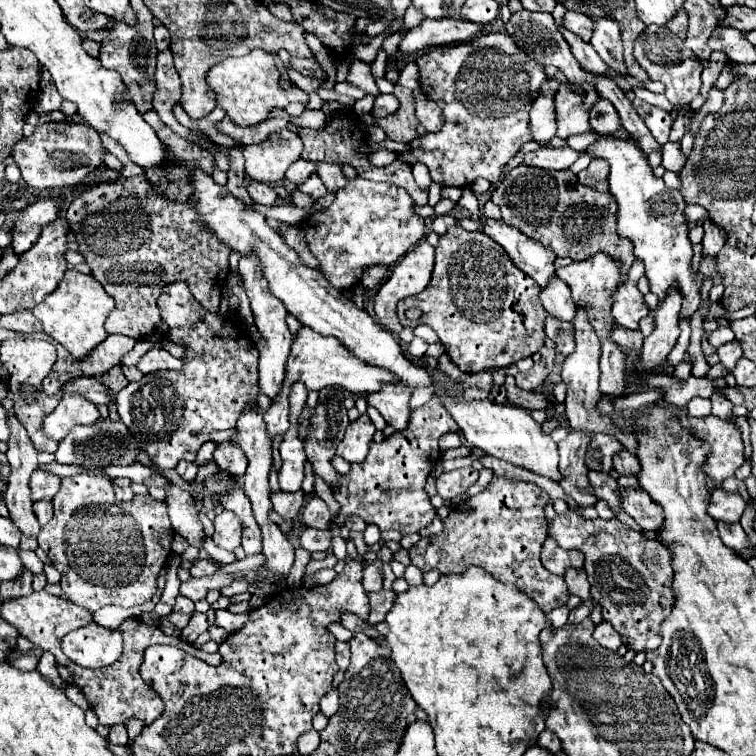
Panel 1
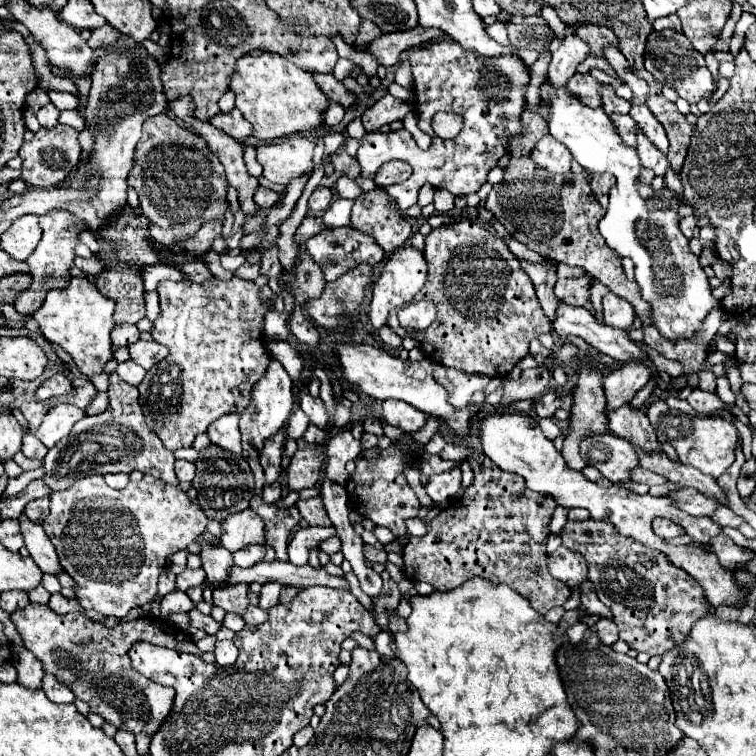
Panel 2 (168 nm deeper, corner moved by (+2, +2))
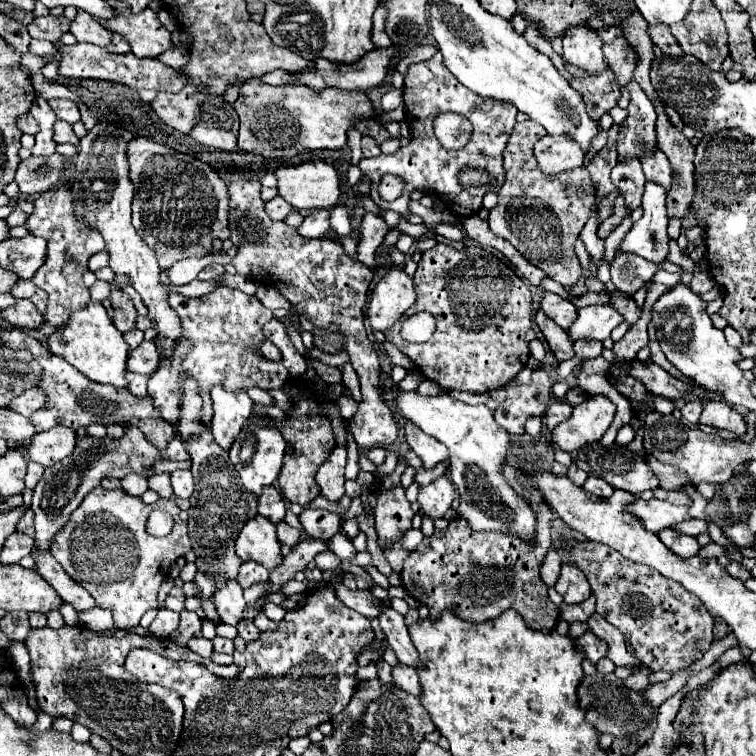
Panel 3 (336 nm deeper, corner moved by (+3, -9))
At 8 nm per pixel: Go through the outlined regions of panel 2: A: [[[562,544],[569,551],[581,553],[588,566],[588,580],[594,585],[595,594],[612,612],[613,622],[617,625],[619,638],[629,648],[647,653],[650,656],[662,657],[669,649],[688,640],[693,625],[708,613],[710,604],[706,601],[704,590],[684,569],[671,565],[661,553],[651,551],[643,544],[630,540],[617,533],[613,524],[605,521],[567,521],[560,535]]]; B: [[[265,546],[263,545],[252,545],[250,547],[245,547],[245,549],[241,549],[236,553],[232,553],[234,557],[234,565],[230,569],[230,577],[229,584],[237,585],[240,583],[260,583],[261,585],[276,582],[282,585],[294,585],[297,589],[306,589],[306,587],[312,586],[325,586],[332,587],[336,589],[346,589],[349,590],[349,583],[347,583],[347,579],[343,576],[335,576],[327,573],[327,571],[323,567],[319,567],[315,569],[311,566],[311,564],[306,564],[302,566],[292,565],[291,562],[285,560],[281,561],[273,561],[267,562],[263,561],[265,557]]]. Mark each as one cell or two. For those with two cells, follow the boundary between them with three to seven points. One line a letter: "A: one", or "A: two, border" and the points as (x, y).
A: one
B: two, border (262, 561), (249, 567), (234, 565)

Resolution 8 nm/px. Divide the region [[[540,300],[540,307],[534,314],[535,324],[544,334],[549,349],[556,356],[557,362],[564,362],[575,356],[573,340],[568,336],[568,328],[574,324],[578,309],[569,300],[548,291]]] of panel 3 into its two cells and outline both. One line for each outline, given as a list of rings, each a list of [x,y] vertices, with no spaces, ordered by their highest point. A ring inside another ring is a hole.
[[[546,291],[541,299],[540,307],[544,314],[554,320],[558,326],[568,330],[574,324],[578,309],[575,308],[569,298],[563,298],[558,294]]]
[[[541,307],[537,310],[536,314],[534,314],[535,324],[538,325],[539,330],[544,334],[549,349],[552,350],[551,352],[556,356],[557,362],[564,362],[574,357],[575,354],[572,348],[573,340],[568,336],[567,330],[564,330],[564,328],[558,326],[554,320],[548,318]]]

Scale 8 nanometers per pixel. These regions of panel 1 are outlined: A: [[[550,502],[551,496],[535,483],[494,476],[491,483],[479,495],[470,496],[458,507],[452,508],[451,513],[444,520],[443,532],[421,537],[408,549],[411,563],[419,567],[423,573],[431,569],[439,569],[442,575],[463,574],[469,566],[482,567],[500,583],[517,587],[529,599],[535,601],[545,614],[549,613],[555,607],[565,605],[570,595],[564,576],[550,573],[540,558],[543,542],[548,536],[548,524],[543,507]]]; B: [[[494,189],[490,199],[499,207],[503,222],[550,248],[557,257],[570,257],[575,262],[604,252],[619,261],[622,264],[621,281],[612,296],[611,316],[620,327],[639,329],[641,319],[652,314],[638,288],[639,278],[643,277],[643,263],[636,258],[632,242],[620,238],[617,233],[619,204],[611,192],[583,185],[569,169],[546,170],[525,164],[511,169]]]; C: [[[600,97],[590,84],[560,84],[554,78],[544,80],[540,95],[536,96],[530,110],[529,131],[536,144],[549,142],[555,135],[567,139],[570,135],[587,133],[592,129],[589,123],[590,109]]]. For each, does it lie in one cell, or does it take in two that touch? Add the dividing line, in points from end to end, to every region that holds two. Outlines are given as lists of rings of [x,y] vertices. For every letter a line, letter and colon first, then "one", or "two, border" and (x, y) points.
A: one
B: two, border (635, 257), (627, 269), (626, 279), (620, 284)
C: two, border (560, 84), (553, 97), (556, 134)

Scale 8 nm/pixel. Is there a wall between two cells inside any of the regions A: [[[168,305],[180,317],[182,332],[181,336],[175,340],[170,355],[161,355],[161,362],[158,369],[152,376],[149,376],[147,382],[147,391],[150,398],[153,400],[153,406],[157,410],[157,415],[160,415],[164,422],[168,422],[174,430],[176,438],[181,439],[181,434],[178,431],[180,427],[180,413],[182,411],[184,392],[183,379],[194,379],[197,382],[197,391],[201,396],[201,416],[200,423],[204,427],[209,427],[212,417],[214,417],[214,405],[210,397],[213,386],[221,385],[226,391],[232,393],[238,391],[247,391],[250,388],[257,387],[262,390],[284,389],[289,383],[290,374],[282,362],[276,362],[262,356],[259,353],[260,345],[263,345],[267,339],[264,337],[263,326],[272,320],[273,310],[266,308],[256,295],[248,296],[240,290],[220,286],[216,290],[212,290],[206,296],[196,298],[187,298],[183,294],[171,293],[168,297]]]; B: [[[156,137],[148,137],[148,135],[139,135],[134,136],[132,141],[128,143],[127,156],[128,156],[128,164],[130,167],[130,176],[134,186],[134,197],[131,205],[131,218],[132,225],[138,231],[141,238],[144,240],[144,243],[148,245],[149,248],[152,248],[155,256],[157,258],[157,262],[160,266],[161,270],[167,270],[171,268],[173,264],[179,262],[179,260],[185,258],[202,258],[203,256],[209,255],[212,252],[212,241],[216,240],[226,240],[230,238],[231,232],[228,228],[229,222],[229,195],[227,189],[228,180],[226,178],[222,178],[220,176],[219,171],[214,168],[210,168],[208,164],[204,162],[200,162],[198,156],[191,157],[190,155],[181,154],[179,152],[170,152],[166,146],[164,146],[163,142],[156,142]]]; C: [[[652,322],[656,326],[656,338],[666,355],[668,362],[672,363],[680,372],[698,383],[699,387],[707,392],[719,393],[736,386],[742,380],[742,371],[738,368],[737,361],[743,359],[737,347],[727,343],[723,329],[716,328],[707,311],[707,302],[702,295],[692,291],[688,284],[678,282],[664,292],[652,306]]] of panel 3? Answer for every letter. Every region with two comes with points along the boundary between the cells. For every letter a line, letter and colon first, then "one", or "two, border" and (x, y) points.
A: one
B: one
C: one

